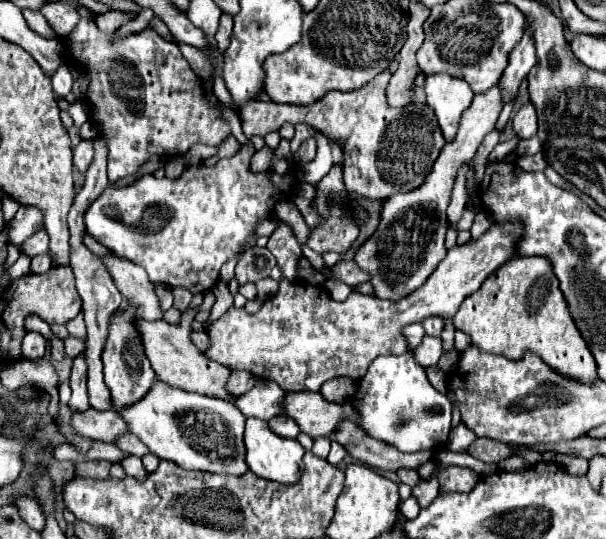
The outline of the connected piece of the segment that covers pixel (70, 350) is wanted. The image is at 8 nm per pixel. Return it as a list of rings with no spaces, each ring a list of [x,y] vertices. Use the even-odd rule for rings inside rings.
[[[65,338],[65,354],[67,356],[71,356],[71,358],[75,358],[77,354],[81,354],[85,350],[85,344],[81,344],[81,340],[77,340],[77,338]]]

